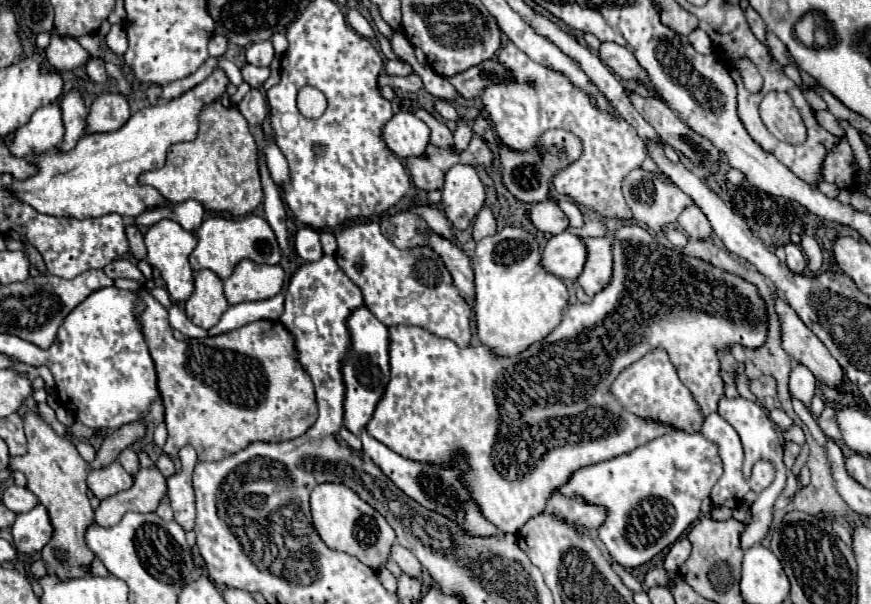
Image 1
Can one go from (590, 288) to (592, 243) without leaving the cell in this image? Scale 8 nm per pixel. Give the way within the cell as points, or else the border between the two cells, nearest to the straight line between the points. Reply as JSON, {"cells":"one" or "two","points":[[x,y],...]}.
{"cells":"one","points":[[596,275]]}

